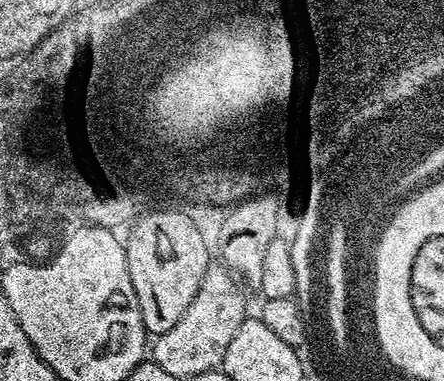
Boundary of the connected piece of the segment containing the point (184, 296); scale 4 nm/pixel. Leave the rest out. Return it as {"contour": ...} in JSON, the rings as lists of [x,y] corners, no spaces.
{"contour":[[[184,210],[150,211],[145,211],[136,220],[123,246],[130,282],[134,282],[134,294],[138,294],[138,310],[142,310],[144,328],[149,337],[155,338],[166,334],[166,330],[174,330],[178,318],[186,314],[186,306],[194,302],[198,286],[202,286],[202,278],[206,278],[210,267],[210,251]]]}

